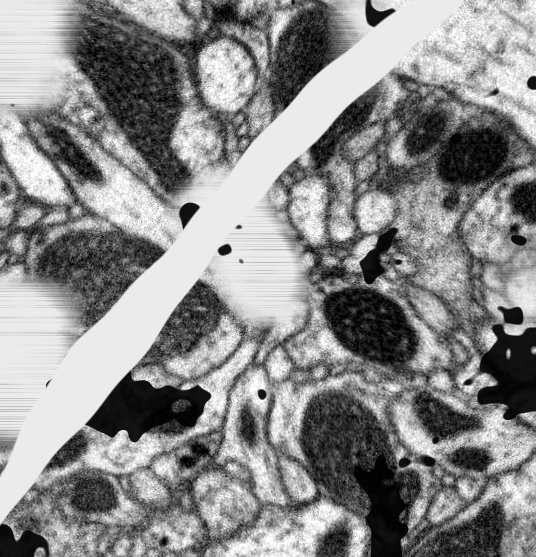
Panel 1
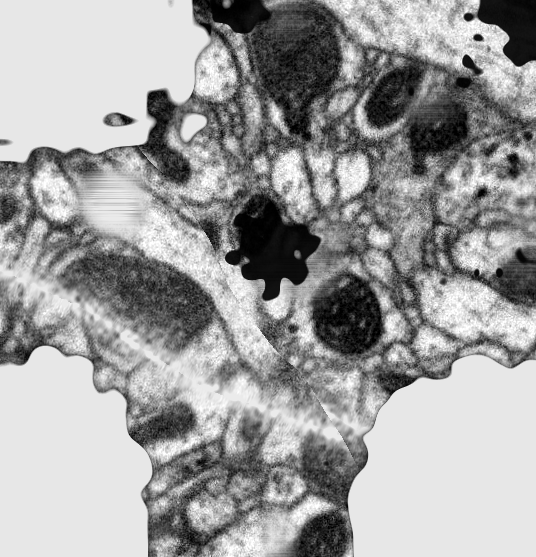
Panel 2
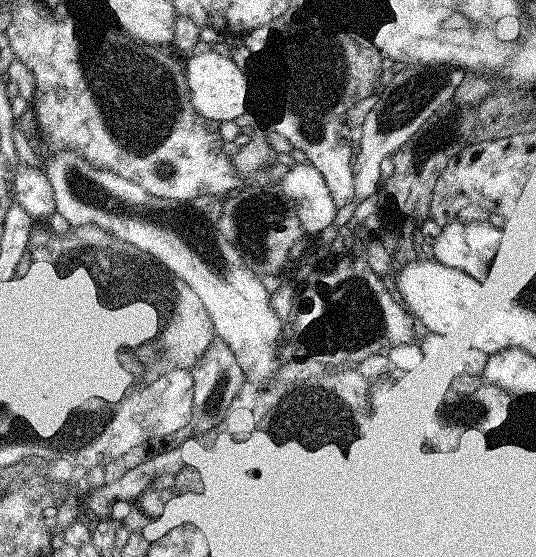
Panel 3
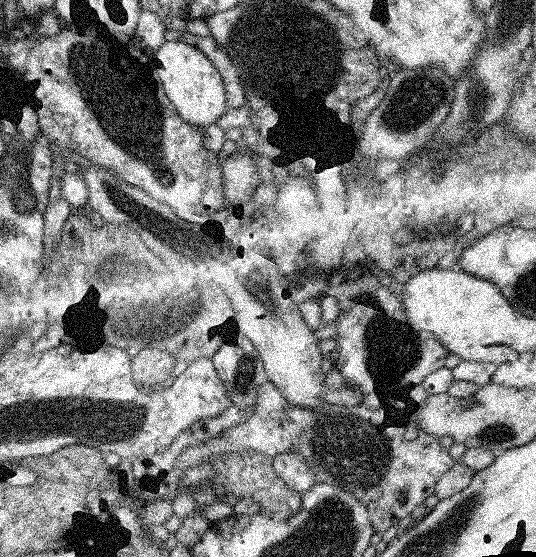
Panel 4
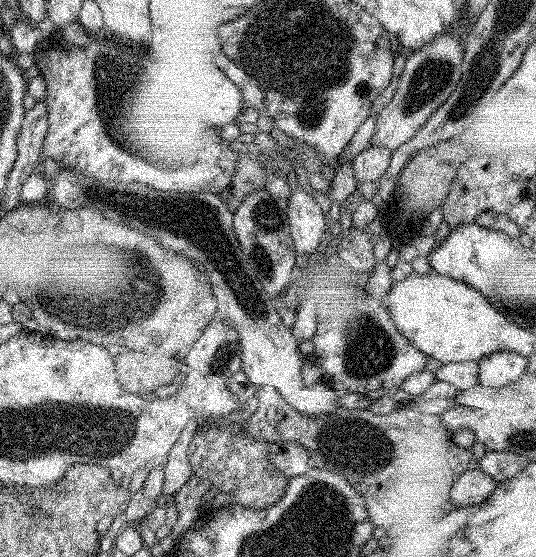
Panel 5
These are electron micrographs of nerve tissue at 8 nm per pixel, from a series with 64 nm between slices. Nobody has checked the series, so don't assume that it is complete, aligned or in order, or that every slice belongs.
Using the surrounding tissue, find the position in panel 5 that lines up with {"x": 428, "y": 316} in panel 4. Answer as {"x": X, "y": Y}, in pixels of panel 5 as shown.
{"x": 423, "y": 327}

